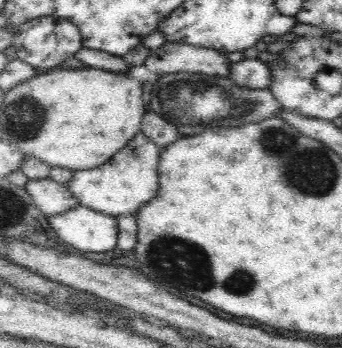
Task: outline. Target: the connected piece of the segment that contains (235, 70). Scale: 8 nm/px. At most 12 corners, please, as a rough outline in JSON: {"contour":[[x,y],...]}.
{"contour":[[261,59],[231,63],[233,87],[263,91],[271,69]]}

